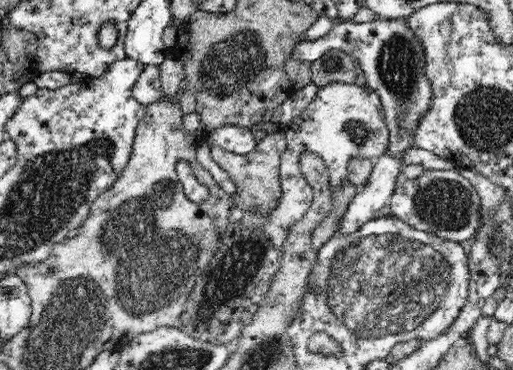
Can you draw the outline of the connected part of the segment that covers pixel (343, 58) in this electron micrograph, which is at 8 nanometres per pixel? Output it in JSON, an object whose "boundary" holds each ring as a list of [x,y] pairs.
{"boundary":[[[333,49],[310,63],[311,80],[319,87],[331,82],[354,84],[359,75],[359,62],[345,51]]]}

